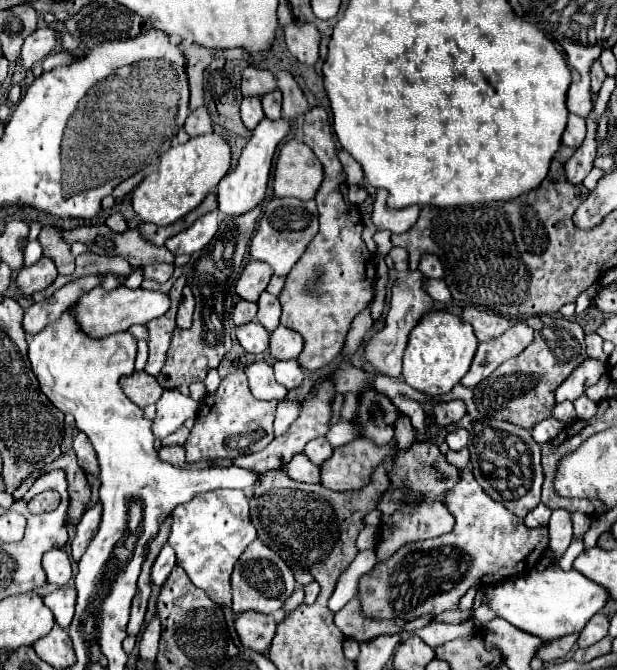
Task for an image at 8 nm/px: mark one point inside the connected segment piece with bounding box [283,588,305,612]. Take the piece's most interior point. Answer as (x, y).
(296, 598)

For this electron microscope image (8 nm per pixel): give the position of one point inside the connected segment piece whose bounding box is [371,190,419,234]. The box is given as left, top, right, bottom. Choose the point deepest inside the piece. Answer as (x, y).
(397, 221)

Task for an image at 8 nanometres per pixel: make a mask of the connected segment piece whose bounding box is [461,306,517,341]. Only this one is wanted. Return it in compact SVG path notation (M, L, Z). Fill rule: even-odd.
M473 306L464 307L461 318L475 328L475 334L479 341L487 341L497 337L517 323L514 319L508 319L485 310L478 310Z

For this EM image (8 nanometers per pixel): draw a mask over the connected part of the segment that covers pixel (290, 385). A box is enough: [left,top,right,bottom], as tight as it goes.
[273,360,305,390]

